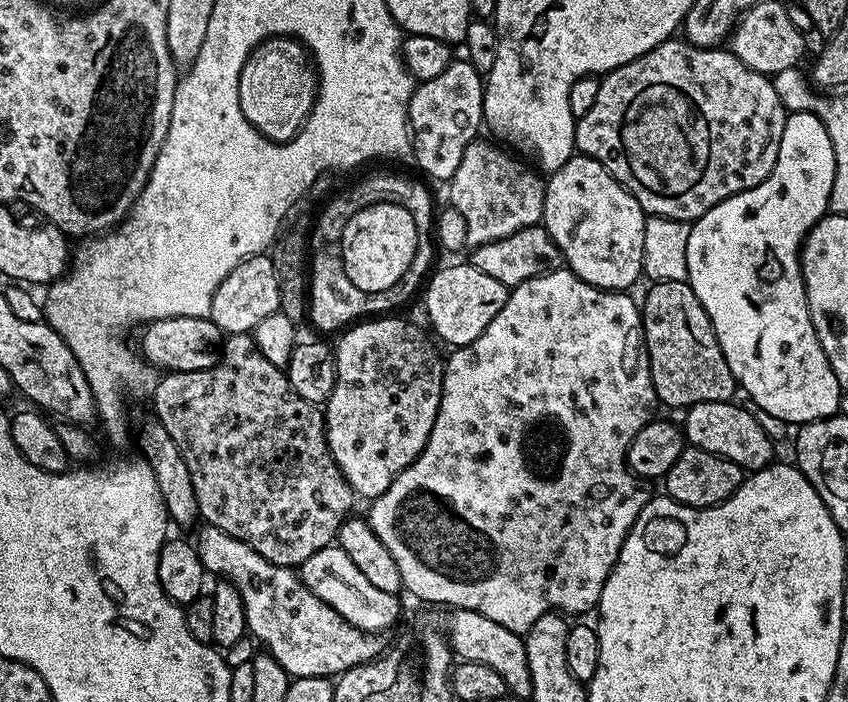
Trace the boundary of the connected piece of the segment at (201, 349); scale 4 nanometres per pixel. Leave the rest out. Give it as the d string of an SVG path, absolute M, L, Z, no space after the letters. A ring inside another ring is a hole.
M175 316L143 325L139 351L153 369L170 372L206 370L220 361L226 334L207 316ZM164 368L164 369L160 369Z

